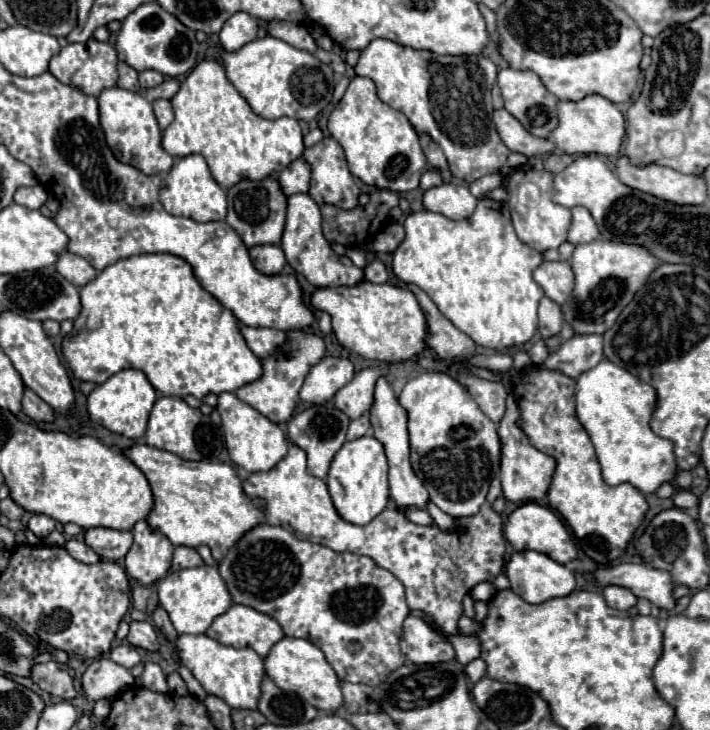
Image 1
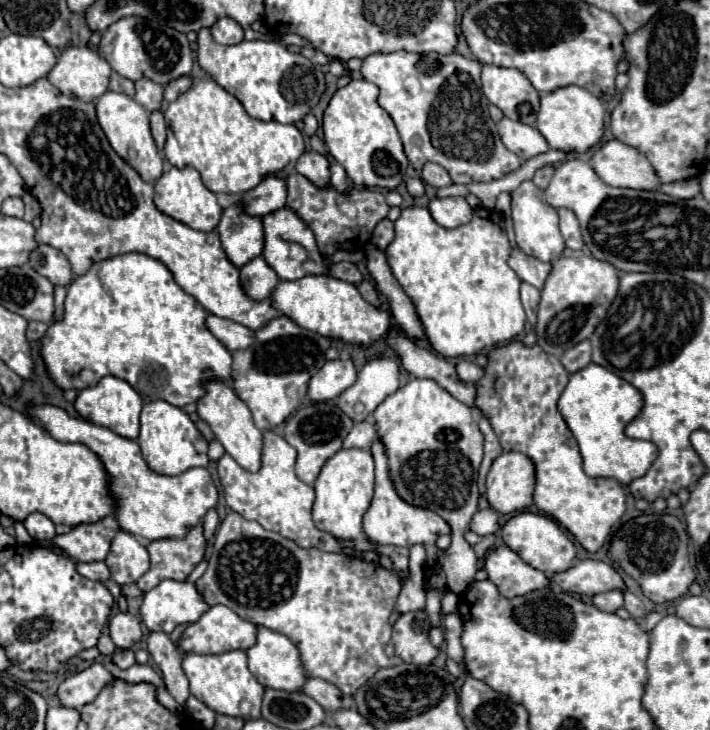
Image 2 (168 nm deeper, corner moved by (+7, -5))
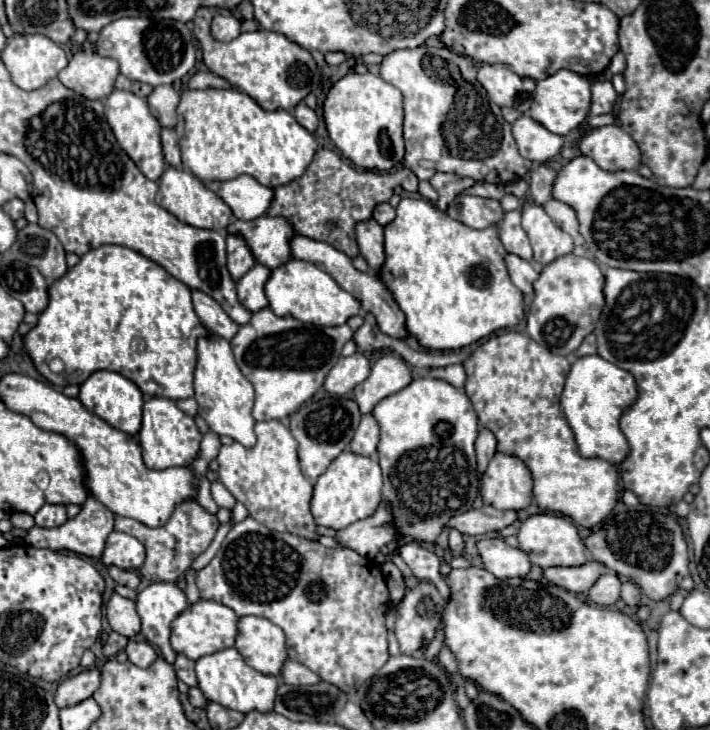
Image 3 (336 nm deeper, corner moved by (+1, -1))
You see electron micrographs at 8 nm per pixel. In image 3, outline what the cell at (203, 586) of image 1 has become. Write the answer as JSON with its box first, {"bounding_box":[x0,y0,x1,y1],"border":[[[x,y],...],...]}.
{"bounding_box":[136,582,186,664],"border":[[[152,582],[136,596],[136,612],[142,622],[142,634],[146,640],[160,648],[162,658],[174,664],[176,652],[170,648],[170,624],[186,610],[186,594],[174,582]]]}

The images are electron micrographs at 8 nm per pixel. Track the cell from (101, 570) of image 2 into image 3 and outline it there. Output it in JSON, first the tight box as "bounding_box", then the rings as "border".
{"bounding_box":[108,566,140,590],"border":[[[110,566],[108,572],[110,572],[110,576],[114,578],[116,584],[124,584],[124,586],[128,586],[132,590],[136,590],[140,586],[140,576],[136,572],[132,572],[132,570],[120,570],[116,566]]]}

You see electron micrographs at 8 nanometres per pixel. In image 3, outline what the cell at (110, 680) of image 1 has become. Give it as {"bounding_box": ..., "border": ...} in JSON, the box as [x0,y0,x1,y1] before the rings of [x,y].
{"bounding_box":[54,668,100,708],"border":[[[90,668],[90,670],[76,674],[76,676],[66,678],[64,682],[60,682],[60,686],[54,694],[56,706],[58,708],[74,706],[74,704],[90,698],[94,694],[94,690],[98,690],[98,682],[100,682],[100,670],[98,668]]]}

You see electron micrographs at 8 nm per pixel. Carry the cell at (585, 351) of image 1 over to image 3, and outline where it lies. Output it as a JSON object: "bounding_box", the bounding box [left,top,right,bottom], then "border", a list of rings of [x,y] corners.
{"bounding_box":[574,334,596,356],"border":[[[588,334],[586,338],[584,338],[584,342],[582,342],[582,346],[576,350],[576,354],[574,356],[586,356],[586,354],[594,354],[596,352],[596,336],[594,334]]]}

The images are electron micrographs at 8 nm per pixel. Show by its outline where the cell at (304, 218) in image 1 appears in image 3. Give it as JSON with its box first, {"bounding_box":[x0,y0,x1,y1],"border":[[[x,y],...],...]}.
{"bounding_box":[228,216,296,268],"border":[[[260,216],[256,220],[234,220],[228,230],[228,234],[238,234],[246,246],[250,248],[254,260],[266,268],[280,266],[290,258],[290,234],[296,234],[282,222],[282,218],[270,218],[270,216]]]}

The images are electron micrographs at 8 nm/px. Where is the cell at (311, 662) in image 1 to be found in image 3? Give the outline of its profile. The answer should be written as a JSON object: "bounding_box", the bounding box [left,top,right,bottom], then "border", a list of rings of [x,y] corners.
{"bounding_box":[234,616,288,676],"border":[[[240,616],[238,618],[238,634],[236,634],[234,648],[242,654],[242,658],[248,666],[252,666],[254,670],[258,670],[262,674],[280,676],[282,664],[288,658],[286,656],[286,638],[284,638],[282,630],[276,624],[272,624],[270,620],[260,618],[260,616]]]}

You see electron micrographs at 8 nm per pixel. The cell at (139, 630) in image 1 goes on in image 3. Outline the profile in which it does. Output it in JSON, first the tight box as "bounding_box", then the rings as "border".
{"bounding_box":[106,592,140,638],"border":[[[116,592],[110,596],[110,600],[106,604],[106,618],[108,618],[112,630],[126,638],[134,638],[140,632],[140,622],[138,622],[138,614],[134,610],[134,602],[128,598],[122,598]]]}

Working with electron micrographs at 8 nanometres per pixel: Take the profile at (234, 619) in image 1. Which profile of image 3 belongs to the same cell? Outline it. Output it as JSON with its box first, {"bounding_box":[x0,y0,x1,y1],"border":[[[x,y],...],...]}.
{"bounding_box":[170,600,238,660],"border":[[[198,600],[190,604],[174,622],[170,630],[170,644],[176,654],[184,654],[190,660],[198,660],[206,654],[230,648],[236,638],[236,620],[238,616],[228,606],[222,606],[212,600]]]}

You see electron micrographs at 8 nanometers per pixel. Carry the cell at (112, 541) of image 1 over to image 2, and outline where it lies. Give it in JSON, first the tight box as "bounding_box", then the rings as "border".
{"bounding_box":[52,516,118,562],"border":[[[108,516],[96,524],[74,526],[68,534],[56,536],[52,544],[60,546],[76,562],[98,562],[106,560],[118,530],[116,518]]]}

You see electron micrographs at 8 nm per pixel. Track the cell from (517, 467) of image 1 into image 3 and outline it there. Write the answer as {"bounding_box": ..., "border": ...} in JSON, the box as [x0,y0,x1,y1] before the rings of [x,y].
{"bounding_box":[480,452,532,510],"border":[[[496,452],[480,480],[480,496],[500,510],[522,510],[532,502],[530,470],[520,458]]]}

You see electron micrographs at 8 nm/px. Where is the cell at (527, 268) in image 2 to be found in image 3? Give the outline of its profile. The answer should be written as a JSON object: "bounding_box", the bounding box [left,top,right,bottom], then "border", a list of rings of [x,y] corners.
{"bounding_box":[498,210,532,260],"border":[[[512,210],[512,212],[506,212],[502,222],[498,224],[498,236],[500,236],[500,242],[504,244],[506,252],[512,252],[520,258],[526,258],[526,260],[532,260],[532,248],[530,248],[530,240],[524,232],[524,228],[520,226],[520,210]]]}

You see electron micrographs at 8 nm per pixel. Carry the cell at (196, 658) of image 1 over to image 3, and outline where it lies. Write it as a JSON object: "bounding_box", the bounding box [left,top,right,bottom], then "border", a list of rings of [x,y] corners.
{"bounding_box":[196,648,280,714],"border":[[[226,648],[210,656],[202,656],[196,662],[196,674],[198,674],[198,688],[204,692],[206,700],[218,702],[230,710],[238,710],[242,714],[248,714],[252,710],[256,712],[272,712],[276,688],[280,680],[270,674],[262,674],[250,666],[246,666],[244,658],[238,654],[236,648]]]}

